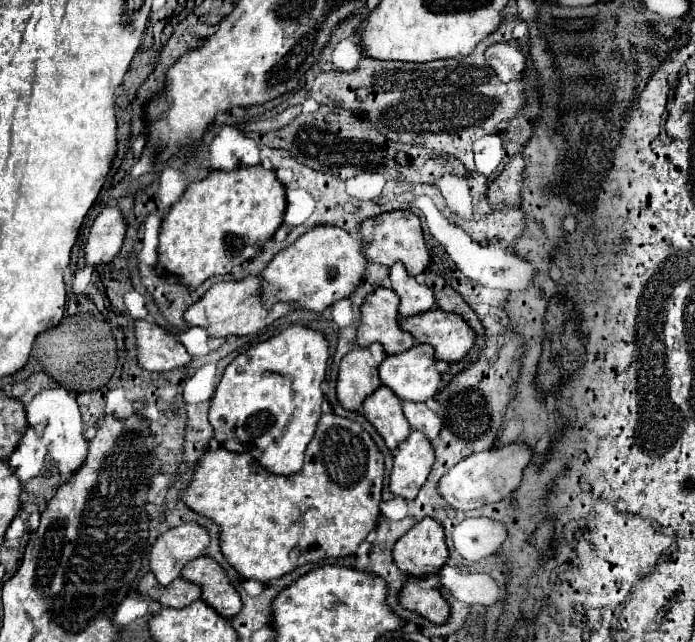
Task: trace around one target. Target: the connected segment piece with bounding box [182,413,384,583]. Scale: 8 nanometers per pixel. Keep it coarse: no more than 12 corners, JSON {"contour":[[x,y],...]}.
{"contour":[[320,417],[304,469],[210,449],[182,501],[228,563],[270,583],[354,555],[384,457]]}

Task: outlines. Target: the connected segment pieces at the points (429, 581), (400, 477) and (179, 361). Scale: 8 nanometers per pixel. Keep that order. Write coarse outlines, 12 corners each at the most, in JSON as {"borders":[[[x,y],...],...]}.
{"borders":[[[438,575],[410,579],[400,597],[404,609],[432,623],[446,623],[450,603]],[[424,433],[400,443],[390,491],[414,499],[434,463]],[[136,321],[142,369],[192,363],[180,339],[158,323]]]}

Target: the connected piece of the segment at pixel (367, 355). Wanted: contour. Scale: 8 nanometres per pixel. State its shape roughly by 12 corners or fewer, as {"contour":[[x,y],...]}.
{"contour":[[380,343],[356,347],[340,363],[336,395],[344,409],[362,401],[382,381]]}

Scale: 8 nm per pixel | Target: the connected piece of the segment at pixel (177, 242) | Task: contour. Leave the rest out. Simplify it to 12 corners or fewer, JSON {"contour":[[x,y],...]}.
{"contour":[[272,169],[210,171],[164,217],[158,263],[194,289],[282,225]]}

